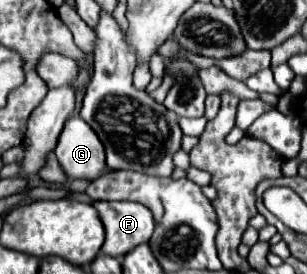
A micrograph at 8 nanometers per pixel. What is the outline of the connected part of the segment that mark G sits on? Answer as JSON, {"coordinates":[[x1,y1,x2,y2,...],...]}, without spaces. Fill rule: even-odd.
{"coordinates":[[79,116,65,122,55,156,63,170,75,178,95,180,105,168,105,150,97,134]]}

